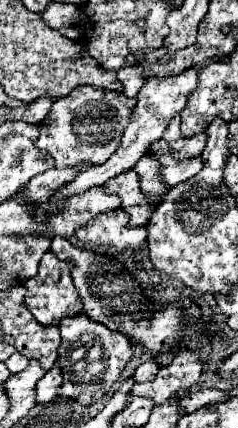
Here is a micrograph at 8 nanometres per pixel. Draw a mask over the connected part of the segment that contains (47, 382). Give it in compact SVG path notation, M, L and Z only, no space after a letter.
M55 363L37 383L37 403L49 403L57 397L57 389L63 383L63 375L61 375L61 367L59 363Z

